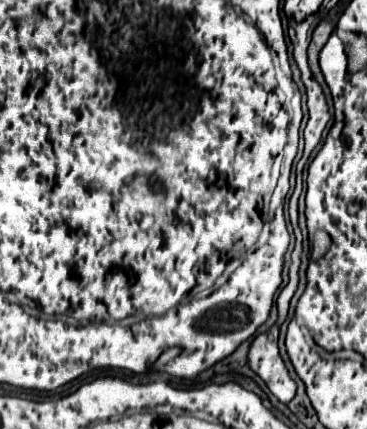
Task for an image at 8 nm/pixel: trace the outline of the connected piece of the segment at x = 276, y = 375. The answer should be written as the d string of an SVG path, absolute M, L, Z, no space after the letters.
M278 326L254 338L248 352L248 362L280 402L288 404L294 398L296 382L290 378L286 364L278 352Z

